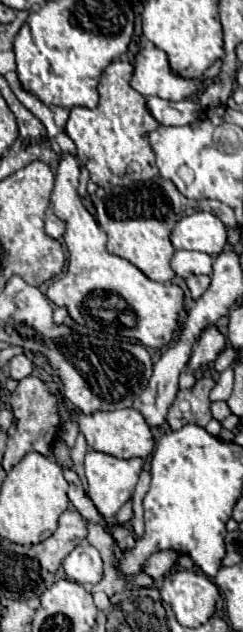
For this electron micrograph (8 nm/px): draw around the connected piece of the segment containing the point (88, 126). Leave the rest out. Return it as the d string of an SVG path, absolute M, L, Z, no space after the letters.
M112 61L100 75L98 107L70 109L66 135L76 145L76 157L80 165L88 169L90 179L98 187L110 187L112 173L116 177L114 185L130 185L134 181L146 181L158 175L154 151L148 143L148 135L158 127L158 121L146 111L144 97L130 87L130 75L132 65L128 61Z

